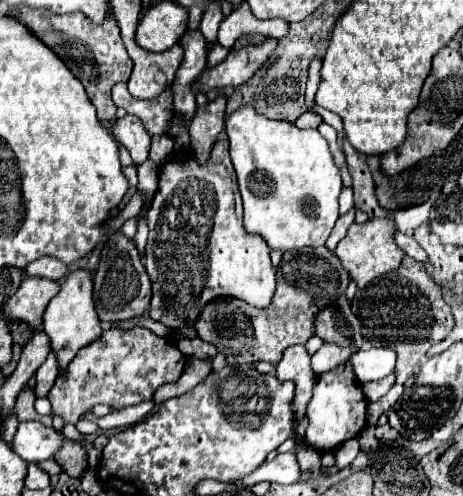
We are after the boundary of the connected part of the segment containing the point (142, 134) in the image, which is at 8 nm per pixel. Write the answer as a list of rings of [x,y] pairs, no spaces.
[[[125,115],[125,117],[117,119],[115,125],[111,127],[111,133],[113,133],[115,141],[129,151],[135,165],[141,165],[149,157],[151,137],[135,115]]]

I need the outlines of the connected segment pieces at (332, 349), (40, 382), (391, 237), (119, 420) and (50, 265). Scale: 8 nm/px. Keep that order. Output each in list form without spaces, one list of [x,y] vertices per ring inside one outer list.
[[[323,343],[323,347],[311,357],[311,367],[317,375],[321,375],[321,373],[327,373],[327,371],[339,367],[339,363],[347,361],[351,355],[353,355],[353,351],[349,347]]]
[[[51,353],[51,355],[45,359],[45,363],[37,369],[37,373],[35,373],[35,377],[37,377],[35,395],[37,395],[37,397],[47,397],[49,391],[51,391],[51,387],[55,385],[57,375],[59,375],[59,371],[57,371],[57,359],[55,359],[55,355]]]
[[[371,219],[367,223],[353,223],[347,231],[347,235],[339,241],[337,245],[337,257],[343,265],[343,269],[351,275],[351,279],[357,281],[359,289],[365,287],[371,279],[393,271],[395,267],[399,267],[399,263],[403,261],[405,253],[397,247],[395,243],[395,233],[397,233],[397,225],[395,219]]]
[[[145,401],[145,403],[139,403],[135,407],[127,407],[123,411],[113,411],[105,417],[99,417],[97,419],[97,425],[99,429],[115,429],[115,427],[129,427],[129,425],[135,425],[139,423],[145,415],[149,415],[155,407],[155,401]]]
[[[43,257],[43,259],[37,259],[35,263],[31,263],[27,269],[25,269],[27,275],[31,277],[49,277],[53,281],[59,281],[65,277],[67,269],[63,267],[61,261],[57,259],[51,259],[51,257]]]

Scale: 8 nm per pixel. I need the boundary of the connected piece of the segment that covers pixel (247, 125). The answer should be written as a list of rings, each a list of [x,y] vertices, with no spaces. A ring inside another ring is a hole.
[[[241,107],[225,121],[225,133],[231,145],[231,161],[239,179],[239,191],[243,197],[243,225],[247,233],[259,235],[269,249],[299,251],[303,247],[325,245],[337,217],[339,217],[339,193],[341,175],[333,163],[327,141],[317,129],[299,129],[287,121],[271,121],[255,113],[253,107]]]

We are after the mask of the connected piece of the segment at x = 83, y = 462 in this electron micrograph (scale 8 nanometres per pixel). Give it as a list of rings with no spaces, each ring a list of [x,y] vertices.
[[[67,441],[61,447],[61,451],[55,455],[55,461],[61,465],[63,473],[67,473],[73,479],[81,479],[87,467],[87,453],[79,443]]]

